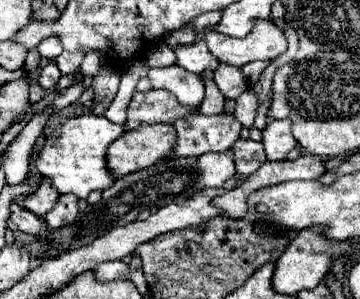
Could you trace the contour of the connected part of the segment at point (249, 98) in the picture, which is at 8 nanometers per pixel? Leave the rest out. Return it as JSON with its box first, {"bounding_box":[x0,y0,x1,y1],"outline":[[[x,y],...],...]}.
{"bounding_box":[235,88,259,128],"outline":[[[247,88],[239,98],[237,98],[237,106],[235,106],[235,118],[245,126],[245,128],[251,128],[253,126],[253,120],[257,116],[257,110],[259,110],[259,96],[255,94],[255,90]]]}

